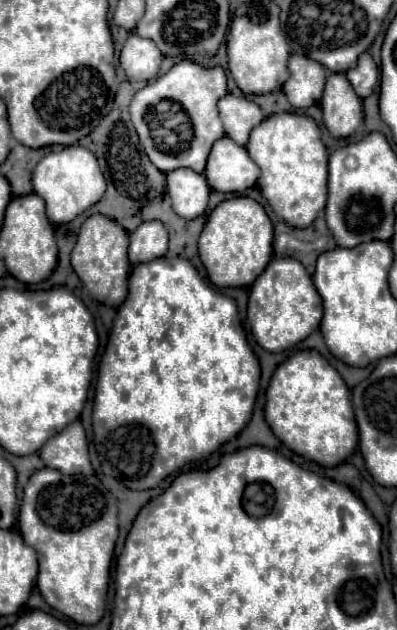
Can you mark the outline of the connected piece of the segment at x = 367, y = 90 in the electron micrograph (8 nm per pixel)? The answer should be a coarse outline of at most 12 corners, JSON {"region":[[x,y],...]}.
{"region":[[369,53],[345,75],[361,99],[373,93],[379,69]]}

